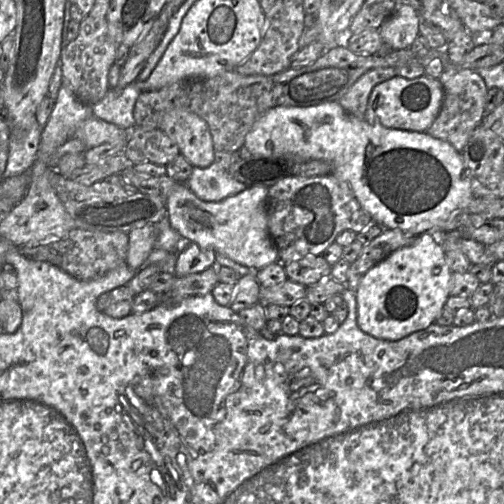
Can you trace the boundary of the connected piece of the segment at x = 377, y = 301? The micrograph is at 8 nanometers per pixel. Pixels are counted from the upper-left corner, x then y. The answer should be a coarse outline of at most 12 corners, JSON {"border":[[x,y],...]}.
{"border":[[436,233],[372,267],[357,325],[399,341],[434,324],[452,271]]}

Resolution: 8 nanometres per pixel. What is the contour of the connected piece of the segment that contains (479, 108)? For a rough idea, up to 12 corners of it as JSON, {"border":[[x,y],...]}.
{"border":[[445,67],[443,102],[427,133],[460,153],[485,117],[489,88]]}

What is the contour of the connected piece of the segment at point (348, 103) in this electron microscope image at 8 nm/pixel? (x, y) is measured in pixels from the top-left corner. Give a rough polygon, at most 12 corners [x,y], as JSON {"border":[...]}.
{"border":[[392,67],[360,76],[337,102],[364,119],[373,88],[395,76]]}

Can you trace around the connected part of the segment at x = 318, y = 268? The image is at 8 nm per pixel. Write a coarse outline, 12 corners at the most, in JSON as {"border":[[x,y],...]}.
{"border":[[319,256],[284,265],[287,279],[309,287],[330,277]]}

